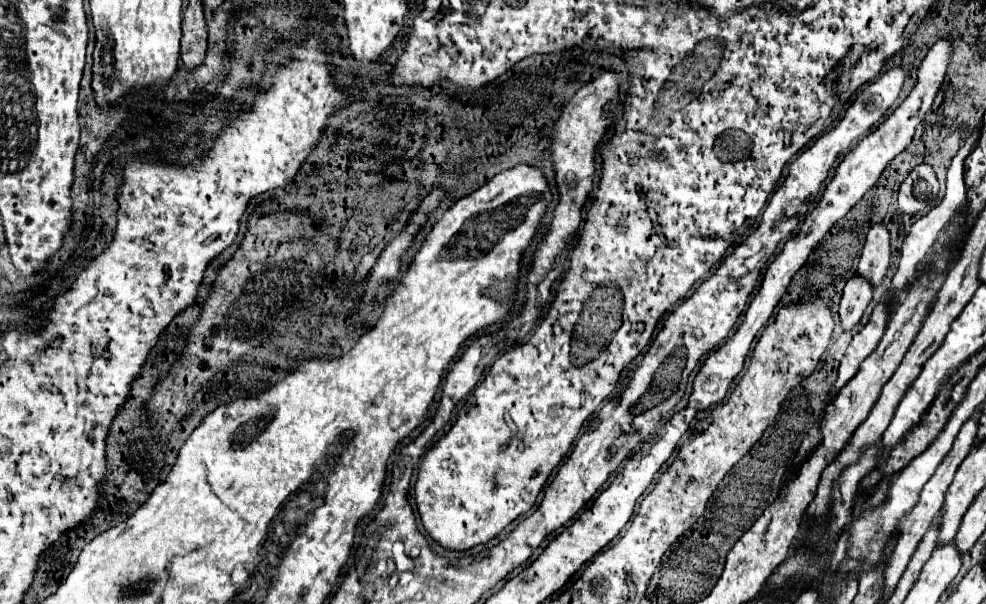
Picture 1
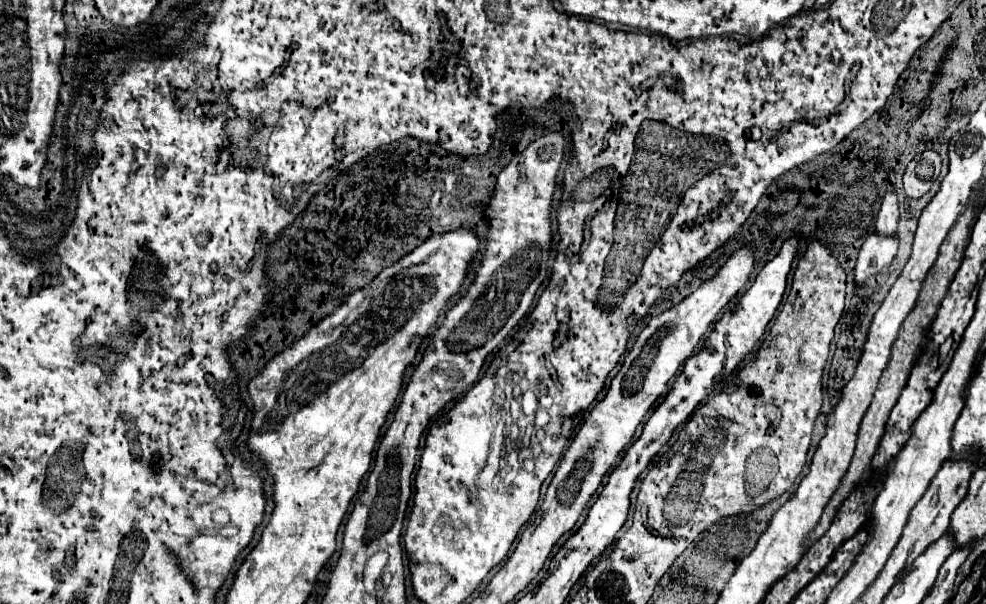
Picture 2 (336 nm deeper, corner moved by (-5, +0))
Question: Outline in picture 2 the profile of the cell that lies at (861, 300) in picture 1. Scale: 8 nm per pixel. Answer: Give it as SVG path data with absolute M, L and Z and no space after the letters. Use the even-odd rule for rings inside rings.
M872 233L860 253L856 263L856 281L864 281L876 273L880 273L886 265L892 263L894 255L898 251L898 235L876 235Z

